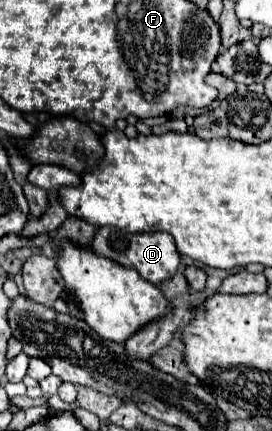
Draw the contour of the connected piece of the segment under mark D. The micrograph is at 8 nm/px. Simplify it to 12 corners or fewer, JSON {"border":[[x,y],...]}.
{"border":[[100,227],[90,249],[160,285],[178,273],[170,233]]}

